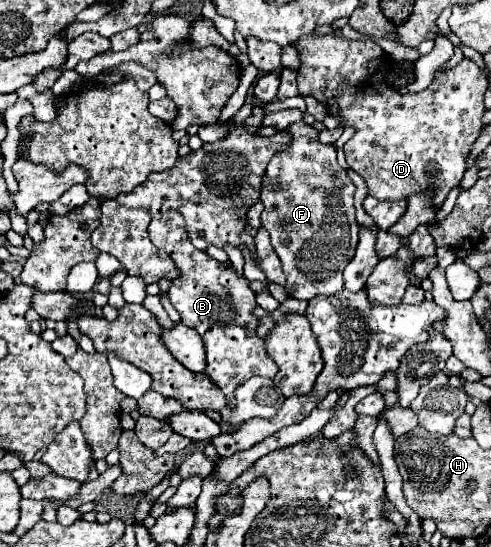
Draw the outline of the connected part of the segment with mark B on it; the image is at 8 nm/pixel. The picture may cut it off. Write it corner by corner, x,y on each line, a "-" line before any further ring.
165,211
157,215
149,223
149,239
159,251
165,251
181,271
181,277
171,281
171,289
167,293
169,301
181,315
183,325
195,329
203,337
207,349
207,377
223,391
227,405
233,409
235,389
239,385
255,375
273,379
277,373
275,361
267,359
265,341
255,333
259,323
257,317
251,315
257,307
255,293
249,289
249,281
245,277
237,277
231,267
211,259
207,253
197,251
191,245
179,211

